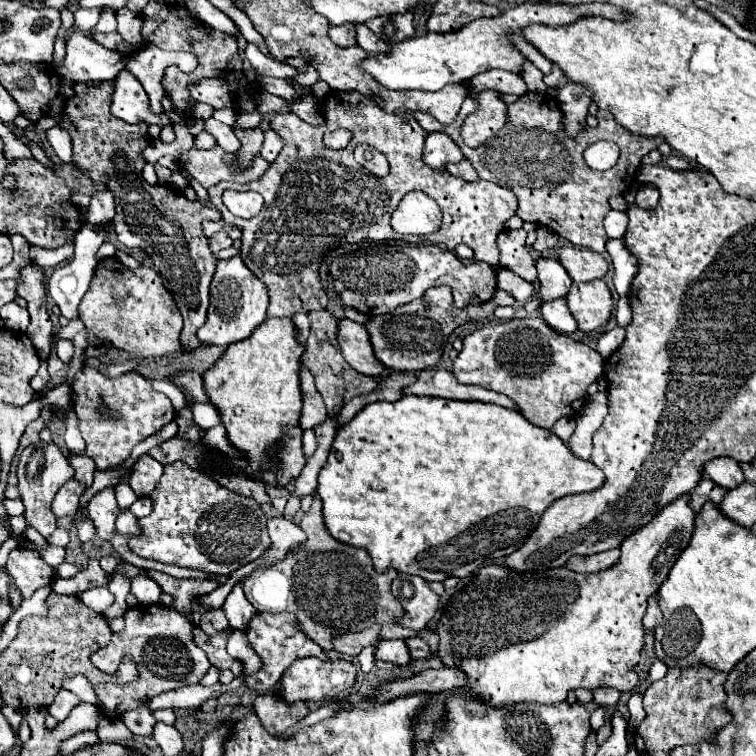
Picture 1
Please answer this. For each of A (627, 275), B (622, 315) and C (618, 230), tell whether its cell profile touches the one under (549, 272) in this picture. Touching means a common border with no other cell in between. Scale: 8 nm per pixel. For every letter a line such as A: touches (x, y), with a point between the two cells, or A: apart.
A: apart
B: apart
C: apart

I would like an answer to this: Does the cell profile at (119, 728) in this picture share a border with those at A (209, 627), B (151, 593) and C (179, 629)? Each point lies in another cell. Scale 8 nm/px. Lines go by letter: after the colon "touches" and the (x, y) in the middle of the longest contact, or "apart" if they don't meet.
A: apart
B: apart
C: touches (110, 716)

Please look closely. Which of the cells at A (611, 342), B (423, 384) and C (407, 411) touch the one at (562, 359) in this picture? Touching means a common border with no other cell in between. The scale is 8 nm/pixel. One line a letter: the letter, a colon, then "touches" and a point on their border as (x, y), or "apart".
A: touches (598, 352)
B: touches (482, 387)
C: touches (530, 422)

